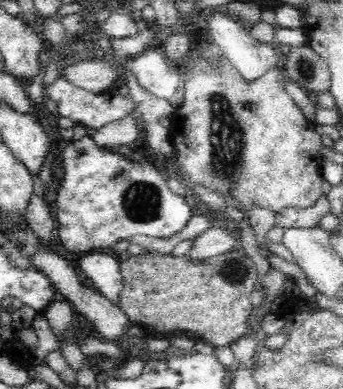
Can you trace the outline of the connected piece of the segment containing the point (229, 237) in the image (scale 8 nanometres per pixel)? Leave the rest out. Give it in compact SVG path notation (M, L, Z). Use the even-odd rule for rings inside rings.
M209 228L197 236L195 246L187 253L193 258L209 258L237 250L237 238L225 228Z

